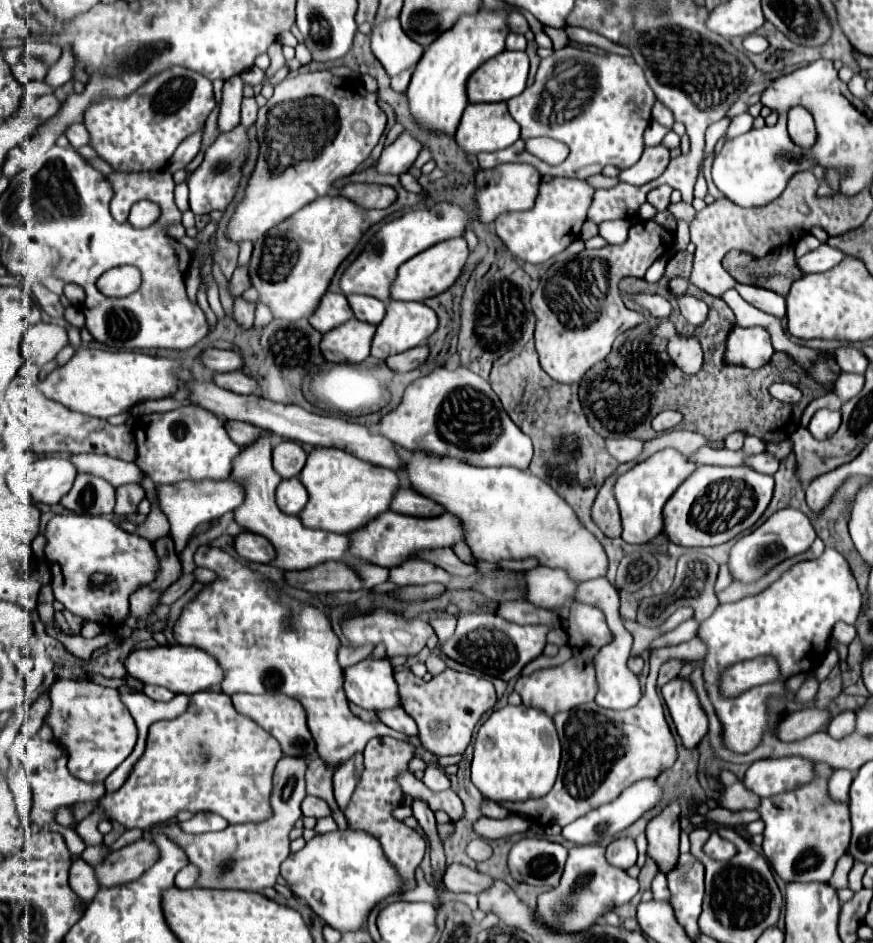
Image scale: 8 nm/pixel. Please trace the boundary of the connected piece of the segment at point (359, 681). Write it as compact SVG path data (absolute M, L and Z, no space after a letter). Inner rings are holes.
M364 659L344 669L344 691L348 701L368 711L384 711L400 707L394 671L386 659Z

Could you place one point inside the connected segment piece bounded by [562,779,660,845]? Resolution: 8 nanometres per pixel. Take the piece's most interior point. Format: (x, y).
(611, 819)

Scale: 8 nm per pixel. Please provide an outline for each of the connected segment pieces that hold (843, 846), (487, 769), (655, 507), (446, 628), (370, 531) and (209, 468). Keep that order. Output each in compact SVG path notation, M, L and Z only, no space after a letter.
M814 761L814 777L810 783L804 783L796 787L794 791L778 793L772 797L760 799L756 811L760 813L760 819L764 821L764 855L774 867L774 871L784 879L784 881L822 881L828 883L828 879L834 873L836 861L846 853L848 843L850 843L850 815L848 815L848 805L842 801L834 801L828 793L828 779L832 777L834 769L828 763Z
M504 705L496 709L480 727L474 743L472 783L478 791L500 801L526 801L530 797L544 797L558 773L560 741L550 715L524 705Z
M662 449L642 463L636 463L622 473L614 483L614 497L622 515L622 539L632 545L642 545L654 539L662 531L662 509L678 485L694 471L694 465L684 459L676 449Z
M452 615L434 617L434 619L430 619L430 625L432 625L432 629L436 631L438 639L440 639L440 641L446 641L448 637L452 637L452 633L454 633L454 629L456 629L456 617L452 617Z
M386 511L384 515L380 515L380 519L374 519L372 523L368 523L368 527L356 533L350 533L350 541L352 541L348 549L350 555L360 557L366 563L392 569L412 559L420 551L434 551L440 547L452 547L456 543L464 543L466 533L460 519L452 513L424 519L424 517L410 517L410 515Z
M184 405L168 413L144 415L136 423L136 465L154 481L154 485L172 485L184 479L226 479L232 463L242 451L226 433L222 419L198 405Z

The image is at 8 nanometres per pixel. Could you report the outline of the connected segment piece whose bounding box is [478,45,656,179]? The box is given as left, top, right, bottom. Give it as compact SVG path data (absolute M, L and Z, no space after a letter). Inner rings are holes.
M568 45L564 49L554 51L550 57L542 59L538 73L536 73L536 81L530 87L526 87L522 95L506 101L510 115L522 127L520 139L502 151L480 153L478 163L482 169L492 169L492 167L498 167L504 163L528 163L528 165L536 167L542 177L552 175L552 177L574 177L574 179L588 179L592 175L598 175L598 173L602 173L602 169L606 165L626 169L626 167L634 165L642 155L642 149L644 149L642 135L644 135L646 127L650 125L650 111L652 111L654 101L656 101L654 91L648 87L644 71L636 65L636 61L632 57L620 57L620 55L612 55L612 53L606 57L600 57L590 51ZM542 135L564 141L570 147L570 155L562 165L552 167L526 151L524 141L530 137L542 137Z

